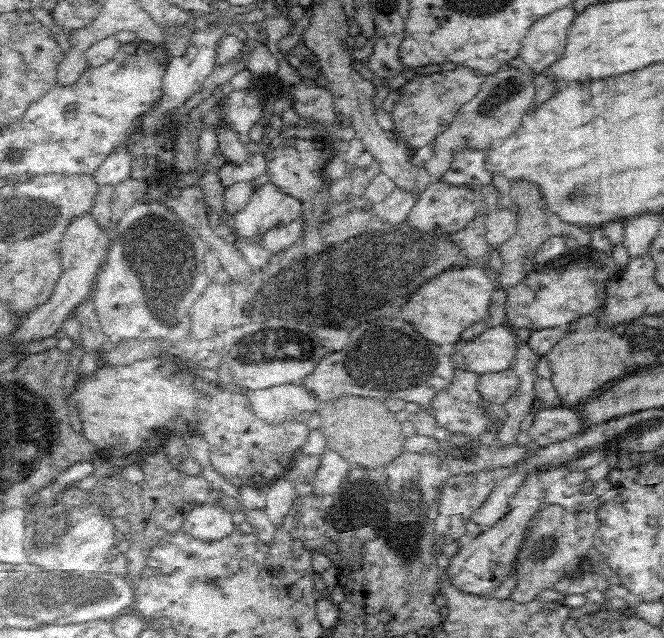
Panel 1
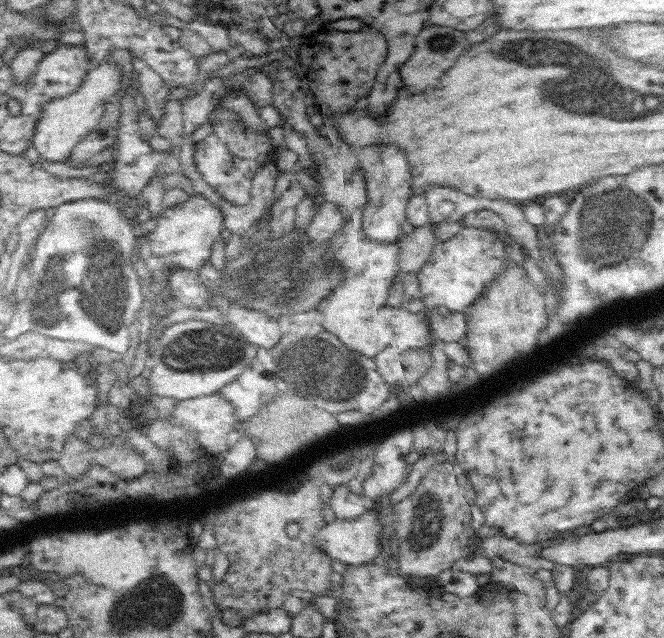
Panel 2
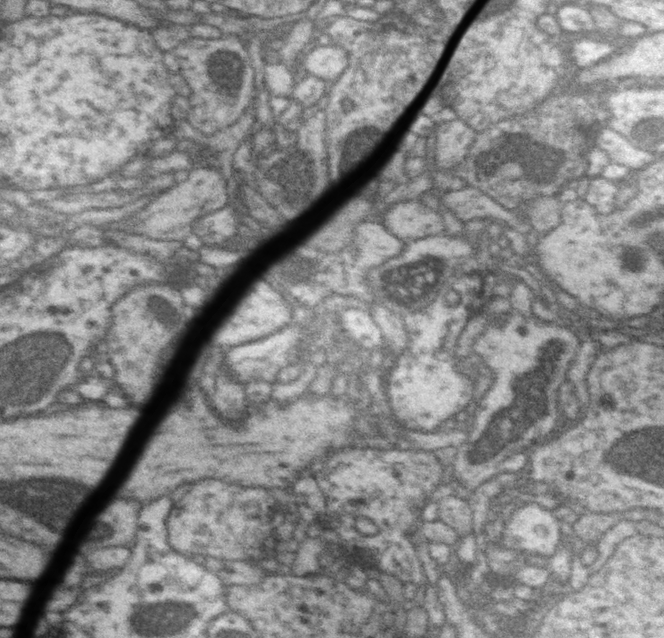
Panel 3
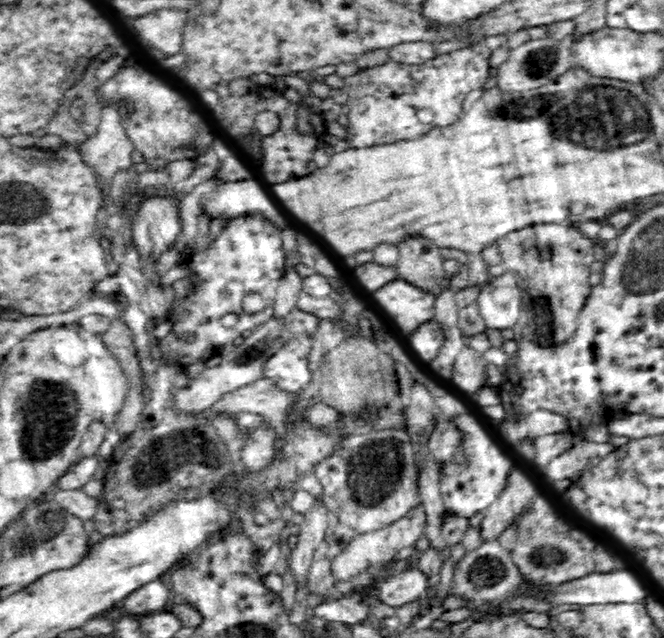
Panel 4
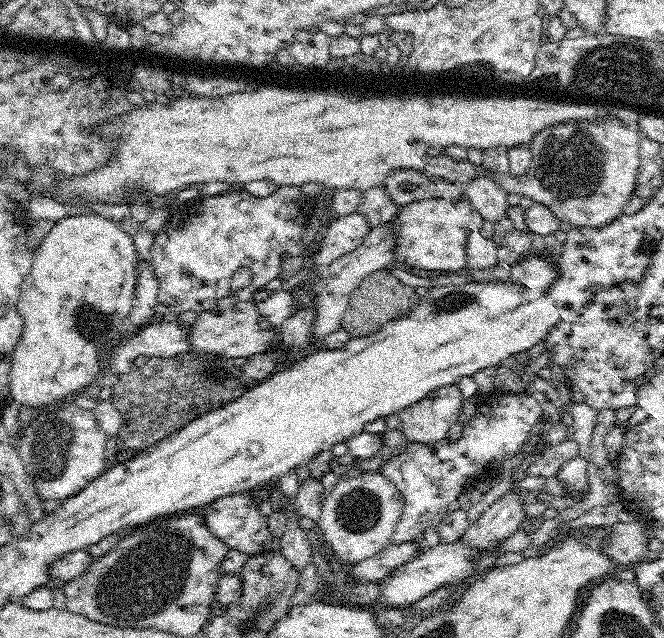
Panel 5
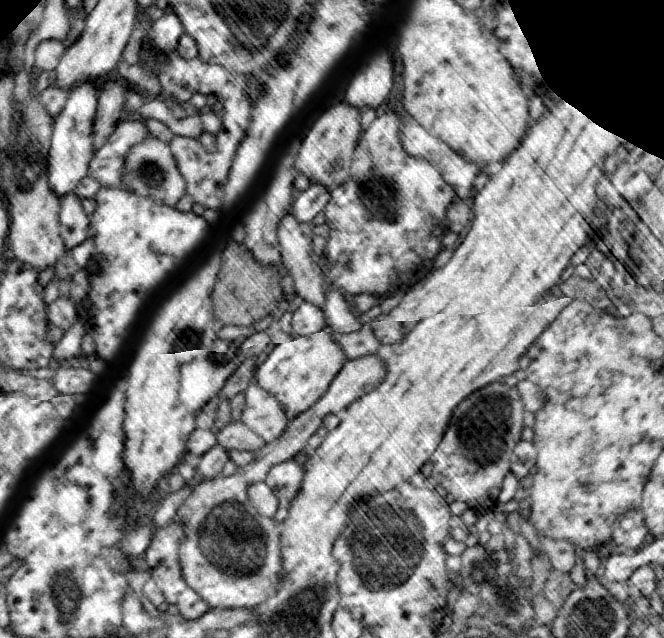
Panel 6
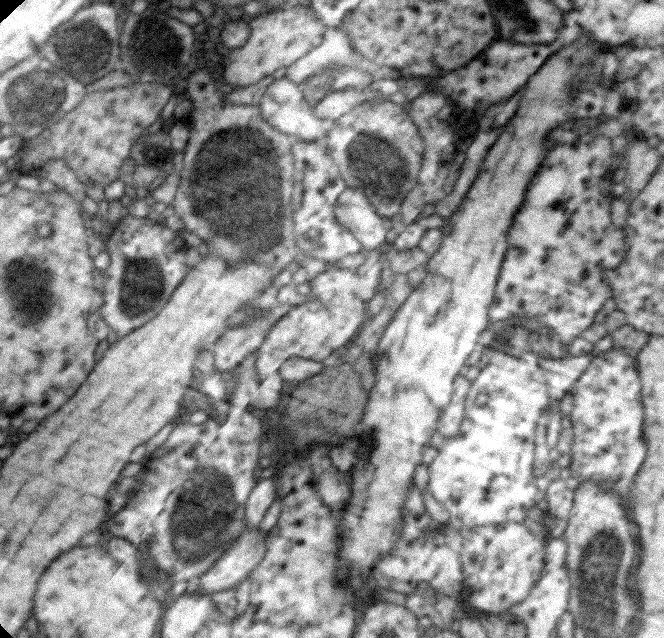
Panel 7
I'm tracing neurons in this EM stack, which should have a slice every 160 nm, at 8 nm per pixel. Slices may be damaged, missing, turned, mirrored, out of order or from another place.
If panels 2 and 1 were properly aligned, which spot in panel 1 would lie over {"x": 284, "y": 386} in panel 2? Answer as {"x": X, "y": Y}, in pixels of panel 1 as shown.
{"x": 342, "y": 377}

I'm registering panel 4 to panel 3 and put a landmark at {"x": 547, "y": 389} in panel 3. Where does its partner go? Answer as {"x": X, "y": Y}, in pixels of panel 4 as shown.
{"x": 136, "y": 255}

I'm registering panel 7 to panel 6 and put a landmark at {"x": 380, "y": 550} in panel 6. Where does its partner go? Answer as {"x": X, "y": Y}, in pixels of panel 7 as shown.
{"x": 242, "y": 165}

